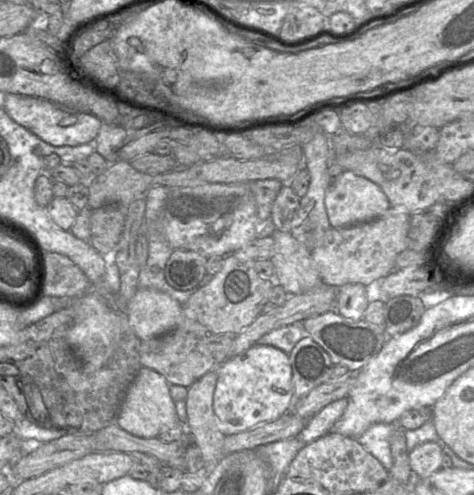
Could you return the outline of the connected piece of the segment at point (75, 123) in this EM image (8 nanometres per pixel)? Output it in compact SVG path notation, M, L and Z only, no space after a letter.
M5 93L1 95L1 100L2 106L11 119L44 142L56 147L88 144L96 139L102 125L101 121L93 115L69 112L48 100L37 97Z

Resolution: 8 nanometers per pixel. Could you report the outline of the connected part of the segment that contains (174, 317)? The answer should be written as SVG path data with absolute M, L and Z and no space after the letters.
M138 288L125 307L128 323L141 340L142 367L157 371L169 384L191 386L196 380L217 367L212 352L212 336L205 326L191 318L185 307L166 293Z

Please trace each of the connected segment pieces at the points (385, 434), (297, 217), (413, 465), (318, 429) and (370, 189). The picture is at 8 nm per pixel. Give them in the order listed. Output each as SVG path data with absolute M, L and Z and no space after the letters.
M376 423L371 425L358 441L389 470L393 464L391 439L398 431L398 423Z
M284 185L273 203L268 221L274 224L275 230L290 234L306 220L308 215L302 211L301 198L293 192L291 187Z
M425 442L408 453L410 468L418 478L429 477L443 467L444 453L441 442Z
M347 398L336 400L309 417L306 426L298 434L298 439L309 443L328 434L333 424L344 413L347 404Z
M352 171L337 174L327 188L324 203L328 219L334 228L360 224L381 217L391 204L379 185Z

